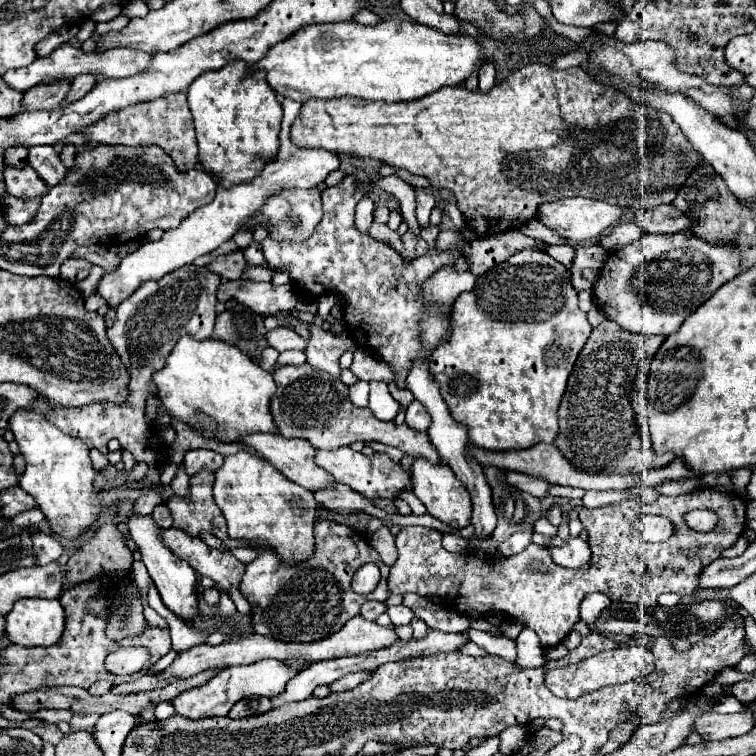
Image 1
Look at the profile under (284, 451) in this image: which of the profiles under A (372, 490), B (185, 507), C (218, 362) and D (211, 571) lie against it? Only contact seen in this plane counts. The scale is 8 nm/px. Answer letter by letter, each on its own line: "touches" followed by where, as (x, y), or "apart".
A: touches (322, 467)
B: apart
C: touches (255, 432)
D: apart

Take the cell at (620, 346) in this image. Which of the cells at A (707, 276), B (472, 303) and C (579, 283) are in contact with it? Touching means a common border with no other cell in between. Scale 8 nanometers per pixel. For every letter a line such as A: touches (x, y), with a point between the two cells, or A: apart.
A: touches (634, 331)
B: touches (566, 385)
C: apart

